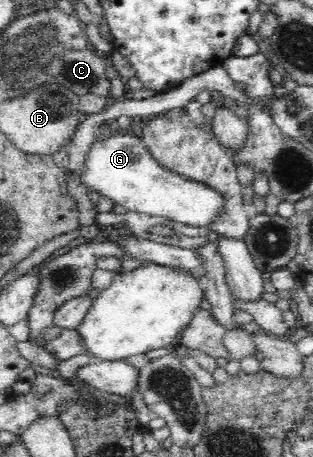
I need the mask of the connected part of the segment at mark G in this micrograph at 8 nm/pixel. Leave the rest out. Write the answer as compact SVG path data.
M114 130L110 138L100 141L95 138L82 155L82 160L85 173L81 179L87 189L95 189L127 211L167 217L193 227L205 227L217 219L225 207L221 194L213 188L161 166L149 153L141 137L117 134Z

